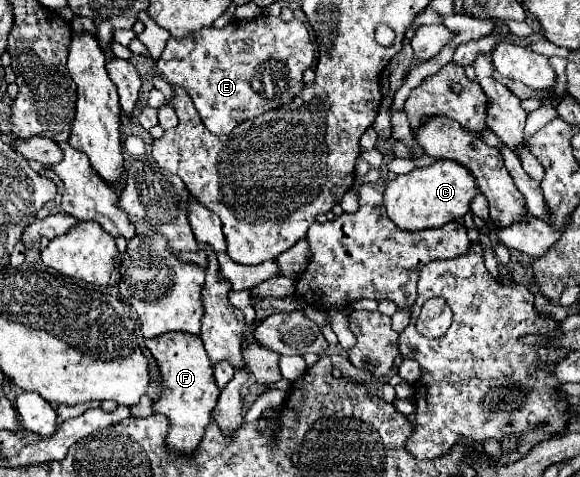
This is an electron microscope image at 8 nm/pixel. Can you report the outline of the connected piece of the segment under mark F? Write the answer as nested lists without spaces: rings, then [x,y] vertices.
[[[165,333],[163,337],[155,337],[145,341],[145,347],[157,361],[163,393],[157,401],[153,401],[153,413],[161,413],[169,419],[169,431],[165,445],[173,453],[191,455],[205,433],[205,427],[211,421],[211,411],[217,405],[219,387],[213,379],[213,363],[209,361],[201,337],[187,333]]]

